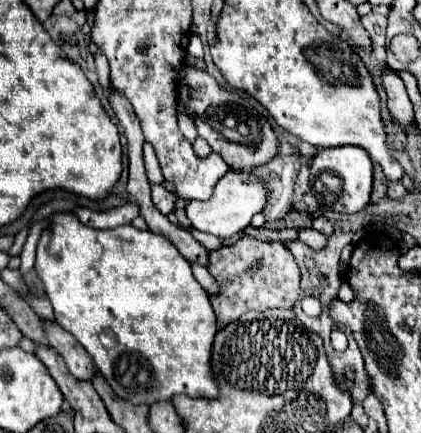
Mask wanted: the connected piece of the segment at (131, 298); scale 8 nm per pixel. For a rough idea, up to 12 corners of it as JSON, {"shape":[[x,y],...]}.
{"shape":[[55,214],[35,270],[119,398],[219,396],[217,316],[151,230]]}

